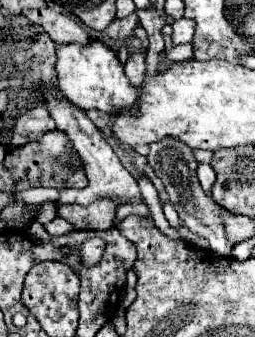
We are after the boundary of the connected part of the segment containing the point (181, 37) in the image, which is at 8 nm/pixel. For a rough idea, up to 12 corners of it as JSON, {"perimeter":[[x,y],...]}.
{"perimeter":[[176,19],[172,24],[173,45],[191,42],[195,22]]}

